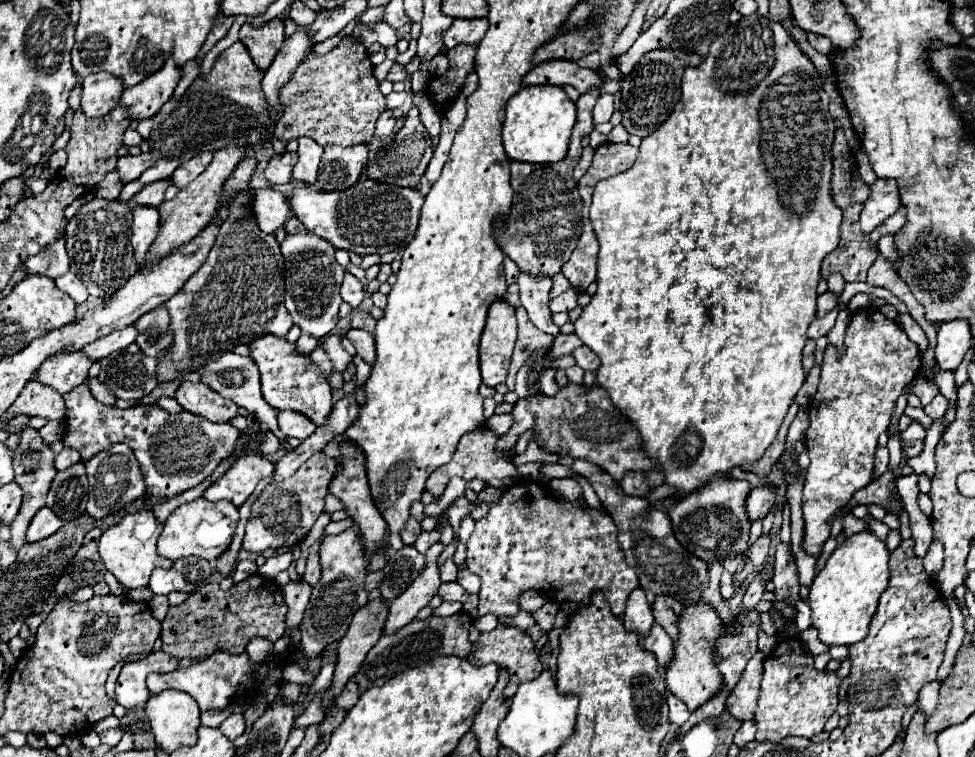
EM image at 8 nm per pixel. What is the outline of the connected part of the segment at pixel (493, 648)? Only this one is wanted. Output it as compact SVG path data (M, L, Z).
M498 625L494 631L482 633L478 637L478 641L472 645L468 661L474 663L474 665L496 663L496 665L500 665L500 667L504 667L508 671L510 681L508 681L508 685L504 689L504 699L510 699L516 693L516 689L518 689L518 685L522 681L536 679L542 673L542 663L538 661L538 655L534 651L534 641L524 631L520 631L518 627L506 627L506 625Z

